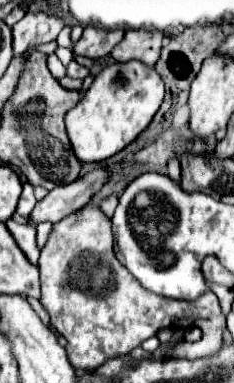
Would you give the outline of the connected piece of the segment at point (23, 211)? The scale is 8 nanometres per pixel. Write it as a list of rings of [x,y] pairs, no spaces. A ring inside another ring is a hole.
[[[29,182],[23,184],[23,194],[21,194],[21,200],[19,200],[19,206],[17,206],[17,212],[23,216],[23,218],[29,218],[31,210],[35,208],[37,200],[33,196],[33,186]]]

